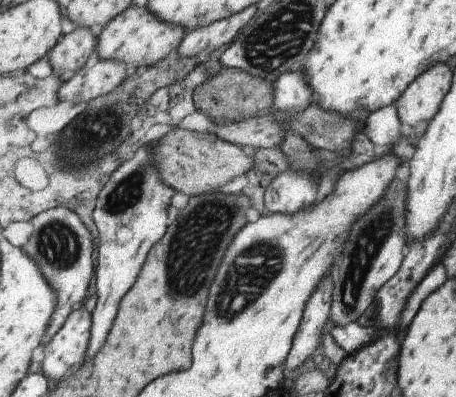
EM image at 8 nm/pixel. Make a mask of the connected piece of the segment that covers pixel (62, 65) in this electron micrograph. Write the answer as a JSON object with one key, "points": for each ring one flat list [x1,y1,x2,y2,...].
{"points":[[76,28,73,32,63,36,60,43,50,53,50,63,57,73,80,72,98,49,99,35,94,29]]}

